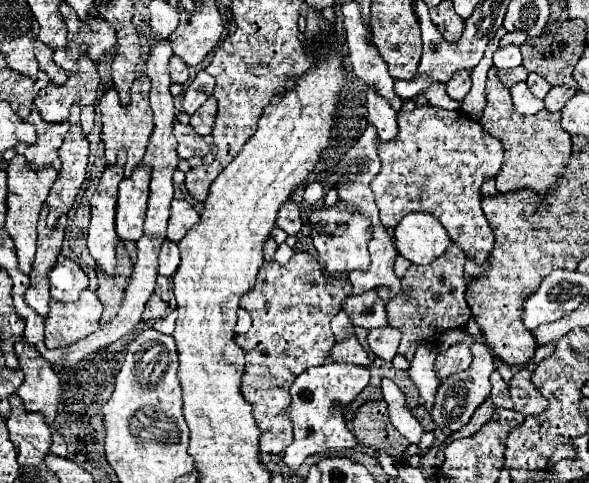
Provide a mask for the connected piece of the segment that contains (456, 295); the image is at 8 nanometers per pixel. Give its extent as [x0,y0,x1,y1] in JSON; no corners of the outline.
[386,242,470,362]

